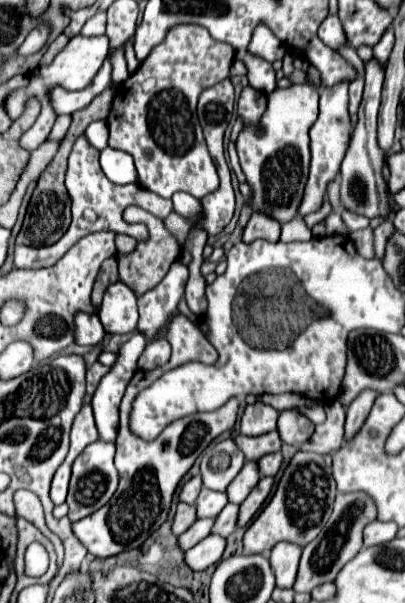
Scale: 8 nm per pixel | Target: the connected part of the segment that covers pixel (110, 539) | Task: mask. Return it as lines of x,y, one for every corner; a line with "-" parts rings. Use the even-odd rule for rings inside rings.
129,382
121,402
119,436
115,442
115,466
121,476
117,492
103,508
99,508
99,512
93,512
89,518
83,518
73,524
75,536
97,558
109,558
129,548
139,548
167,520
173,494
183,476
191,470
197,456
209,446
213,438
217,438
221,432
231,430
237,420
239,402
237,398
231,398
213,412
197,412
175,420
155,440
141,440
129,428
129,412
133,408
135,396
149,384
153,382

